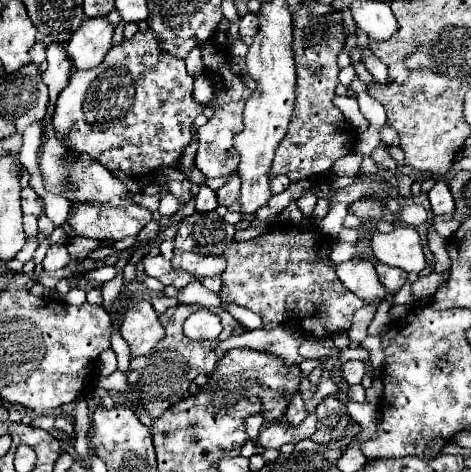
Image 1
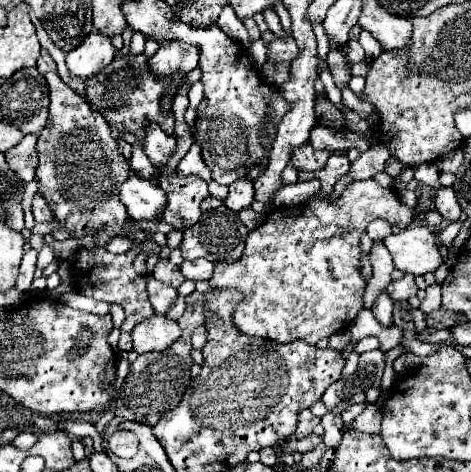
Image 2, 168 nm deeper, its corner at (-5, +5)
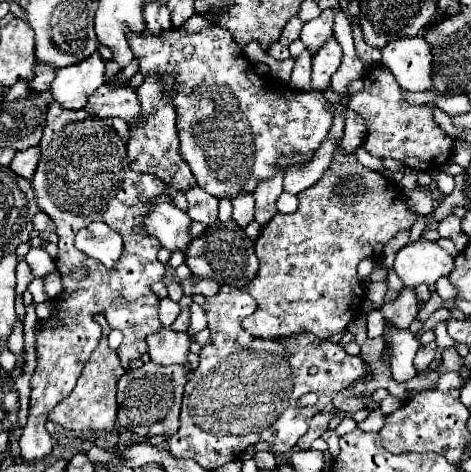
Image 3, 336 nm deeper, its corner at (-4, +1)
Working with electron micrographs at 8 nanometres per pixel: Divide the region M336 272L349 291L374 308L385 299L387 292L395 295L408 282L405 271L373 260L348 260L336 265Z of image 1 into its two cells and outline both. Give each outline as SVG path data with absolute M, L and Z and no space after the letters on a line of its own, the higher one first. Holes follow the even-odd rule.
M362 259L362 261L354 262L348 260L336 265L336 272L341 283L367 305L377 308L379 303L385 299L387 290L377 276L375 261Z
M375 262L375 269L385 290L392 295L395 295L408 282L408 274L401 269L378 262Z

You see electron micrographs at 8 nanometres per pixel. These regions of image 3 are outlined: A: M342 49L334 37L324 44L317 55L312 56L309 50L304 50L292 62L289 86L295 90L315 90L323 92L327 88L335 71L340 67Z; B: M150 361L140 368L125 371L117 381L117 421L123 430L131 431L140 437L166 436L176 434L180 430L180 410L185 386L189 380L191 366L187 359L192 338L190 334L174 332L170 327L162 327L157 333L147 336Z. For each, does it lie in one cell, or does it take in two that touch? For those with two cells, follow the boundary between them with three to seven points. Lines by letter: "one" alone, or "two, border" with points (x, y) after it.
A: two, border (313, 56), (310, 74), (310, 85), (312, 88)
B: two, border (150, 361), (159, 365), (181, 365), (189, 373)

